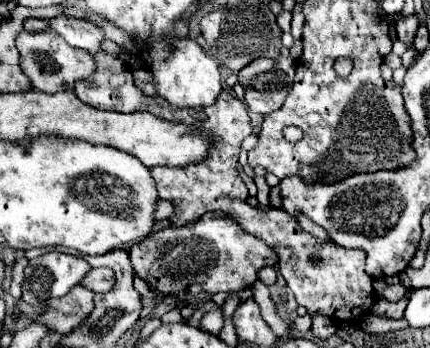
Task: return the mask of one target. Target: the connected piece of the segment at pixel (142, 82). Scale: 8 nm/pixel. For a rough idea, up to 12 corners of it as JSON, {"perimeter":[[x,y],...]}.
{"perimeter":[[133,68],[135,86],[155,96],[151,72],[145,68]]}

